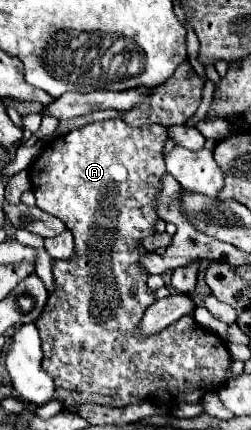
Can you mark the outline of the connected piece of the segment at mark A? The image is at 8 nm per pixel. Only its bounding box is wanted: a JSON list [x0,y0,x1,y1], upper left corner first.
[27,119,233,411]

